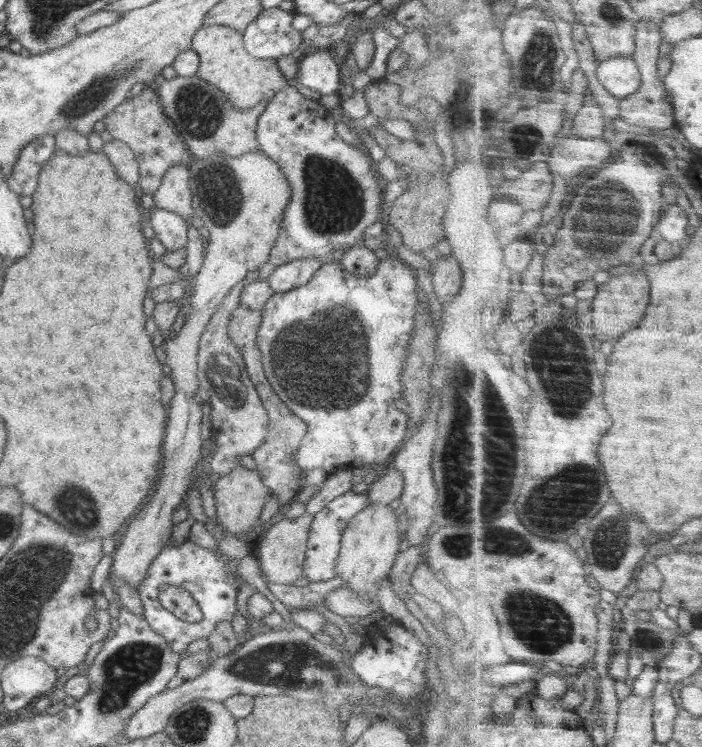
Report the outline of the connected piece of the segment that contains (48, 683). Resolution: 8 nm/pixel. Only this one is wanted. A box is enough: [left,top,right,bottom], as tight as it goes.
[1,657,60,716]

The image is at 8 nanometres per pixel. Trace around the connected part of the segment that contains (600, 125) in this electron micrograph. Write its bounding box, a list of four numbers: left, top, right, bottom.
[571,97,606,138]

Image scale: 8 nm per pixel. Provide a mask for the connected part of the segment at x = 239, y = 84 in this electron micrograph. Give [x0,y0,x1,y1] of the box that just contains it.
[191,25,288,112]

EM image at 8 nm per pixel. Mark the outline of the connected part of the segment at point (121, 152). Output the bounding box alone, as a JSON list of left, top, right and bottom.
[102,139,140,192]

